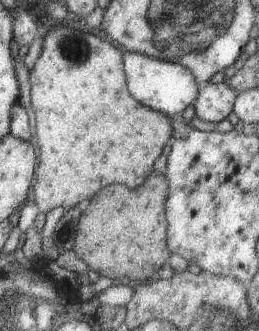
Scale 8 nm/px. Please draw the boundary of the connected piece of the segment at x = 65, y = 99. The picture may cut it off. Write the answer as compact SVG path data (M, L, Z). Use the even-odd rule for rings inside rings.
M58 23L58 25L50 31L45 40L40 58L33 71L31 71L31 84L33 86L32 108L37 115L37 138L41 148L41 163L37 171L37 184L35 185L35 201L38 203L41 212L49 215L60 207L72 209L77 206L86 205L86 199L96 197L102 189L106 189L106 187L112 185L112 183L126 183L126 185L130 185L132 189L140 187L140 185L146 181L146 177L152 173L154 161L162 155L164 145L166 145L168 139L172 137L172 125L170 125L170 116L142 105L131 93L125 69L125 53L122 53L114 43L110 43L110 41L98 37L98 35L92 35L92 33L84 33L75 28L64 27L61 23Z

